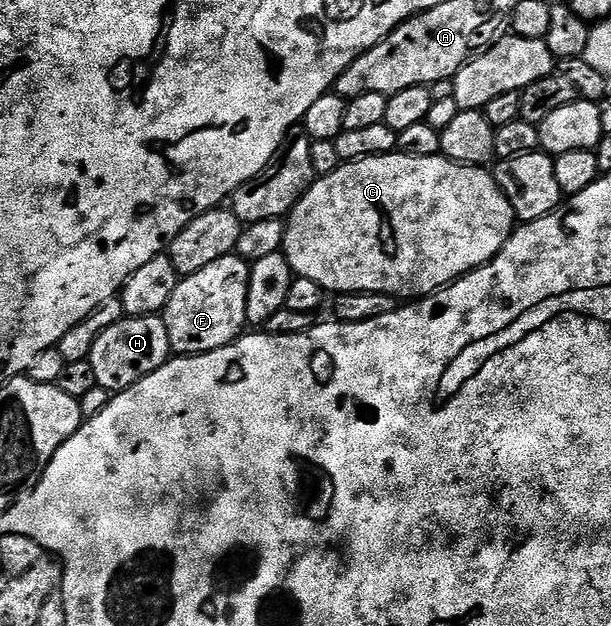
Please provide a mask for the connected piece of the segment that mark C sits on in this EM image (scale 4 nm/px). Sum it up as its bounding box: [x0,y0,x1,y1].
[283,153,518,301]

